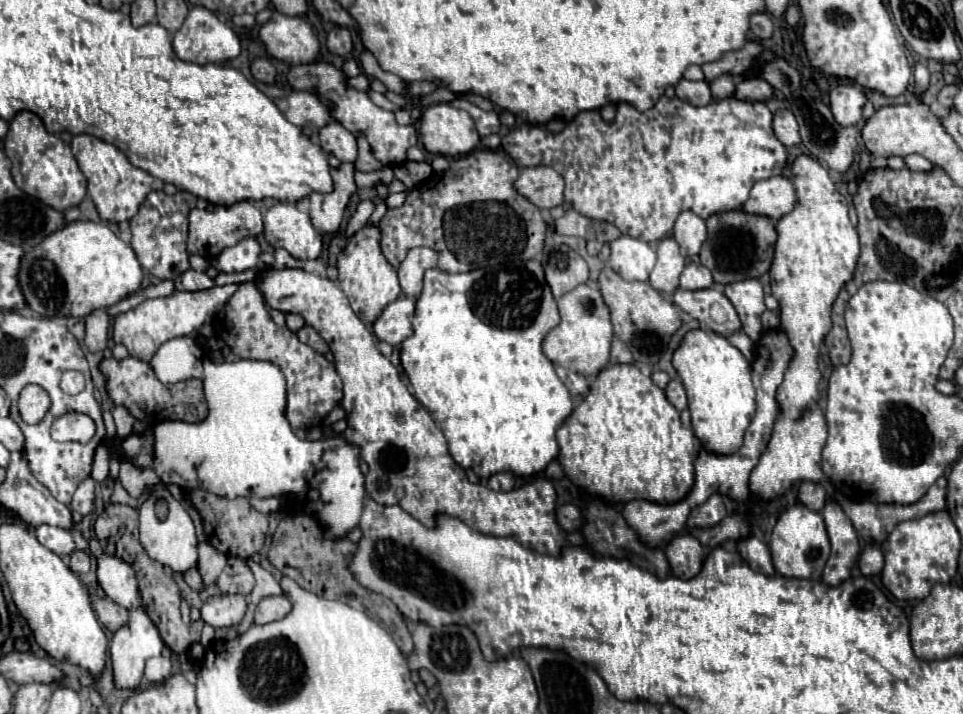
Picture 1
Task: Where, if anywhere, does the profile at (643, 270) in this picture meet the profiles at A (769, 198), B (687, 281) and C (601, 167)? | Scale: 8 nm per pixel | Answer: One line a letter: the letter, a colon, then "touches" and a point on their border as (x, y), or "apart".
A: apart
B: apart
C: touches (638, 238)

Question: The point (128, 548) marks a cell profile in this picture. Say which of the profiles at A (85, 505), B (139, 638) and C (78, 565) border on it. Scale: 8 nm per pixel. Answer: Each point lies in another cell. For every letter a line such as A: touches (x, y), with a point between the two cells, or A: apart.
A: apart
B: touches (154, 624)
C: apart

